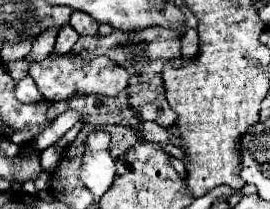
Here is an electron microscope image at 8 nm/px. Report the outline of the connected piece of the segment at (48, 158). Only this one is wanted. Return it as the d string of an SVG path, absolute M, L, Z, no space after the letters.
M57 143L51 145L40 154L40 163L42 169L50 174L56 169L61 158L60 152L58 151L56 144Z

